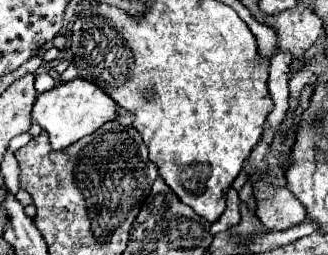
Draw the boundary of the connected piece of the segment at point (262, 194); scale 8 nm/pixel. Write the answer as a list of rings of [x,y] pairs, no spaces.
[[[257,181],[253,184],[253,193],[256,199],[260,199],[258,201],[257,218],[269,230],[273,230],[273,232],[287,230],[287,228],[291,228],[291,226],[295,226],[295,224],[301,222],[301,214],[305,214],[305,208],[303,208],[303,204],[287,188],[276,188],[262,181]]]

